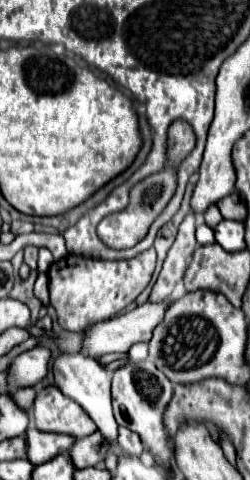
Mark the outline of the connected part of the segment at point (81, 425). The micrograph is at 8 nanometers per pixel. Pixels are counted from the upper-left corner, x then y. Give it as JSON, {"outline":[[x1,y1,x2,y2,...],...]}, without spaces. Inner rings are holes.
{"outline":[[55,384,45,386,37,392,33,418,35,426,43,432,69,434,75,438,85,438,97,430,91,416,87,416,77,402,63,396]]}

